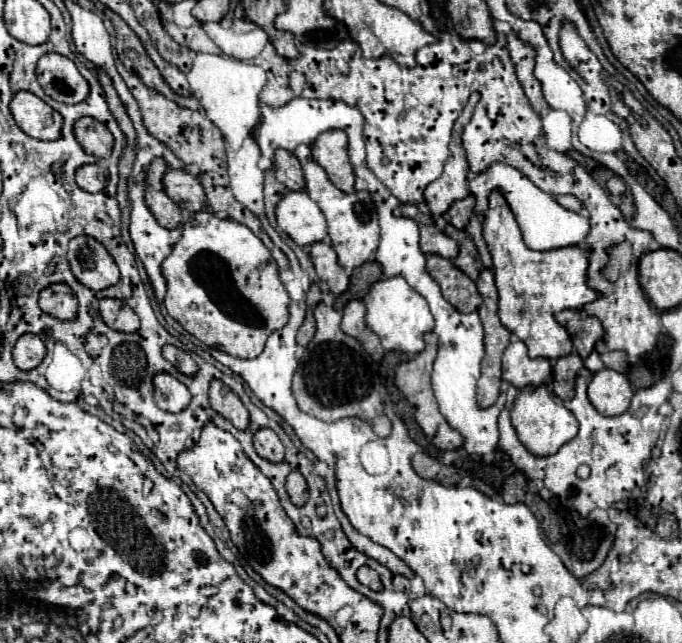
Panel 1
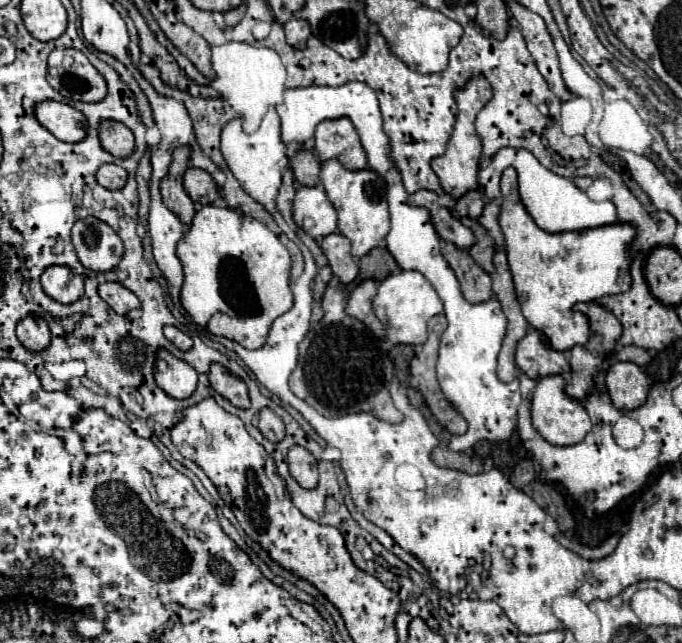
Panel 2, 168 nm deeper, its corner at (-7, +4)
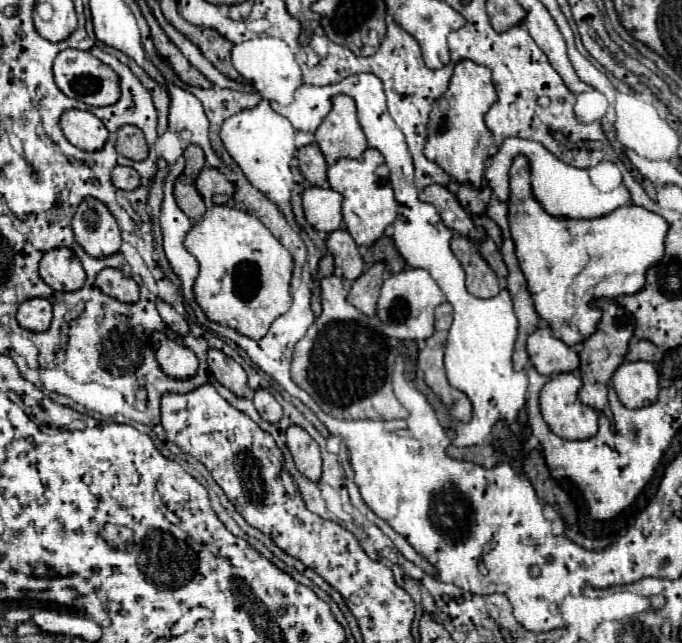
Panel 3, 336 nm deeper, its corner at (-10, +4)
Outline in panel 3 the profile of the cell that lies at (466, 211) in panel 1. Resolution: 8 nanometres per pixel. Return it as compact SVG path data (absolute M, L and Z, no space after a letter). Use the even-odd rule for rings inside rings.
M462 183L460 189L458 189L458 199L460 199L462 207L472 215L482 215L486 211L490 195L492 195L490 187L476 189L470 183Z

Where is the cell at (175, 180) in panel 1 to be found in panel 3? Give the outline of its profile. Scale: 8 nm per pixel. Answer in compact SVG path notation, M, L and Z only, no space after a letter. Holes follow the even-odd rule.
M204 167L196 179L196 187L208 205L224 205L234 197L234 183L230 183L218 169Z

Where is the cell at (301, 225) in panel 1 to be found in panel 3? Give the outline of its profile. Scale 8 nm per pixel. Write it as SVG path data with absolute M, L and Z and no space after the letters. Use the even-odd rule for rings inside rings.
M308 187L302 195L304 215L316 231L332 233L342 225L342 195L330 187Z

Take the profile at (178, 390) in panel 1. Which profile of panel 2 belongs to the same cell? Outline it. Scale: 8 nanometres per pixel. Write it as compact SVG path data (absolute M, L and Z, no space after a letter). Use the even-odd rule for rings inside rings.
M159 349L159 359L167 361L167 371L155 371L157 385L175 399L187 399L197 389L197 373L185 361L173 357L167 349Z

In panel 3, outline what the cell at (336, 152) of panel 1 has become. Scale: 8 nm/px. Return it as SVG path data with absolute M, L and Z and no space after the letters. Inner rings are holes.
M334 97L332 111L316 129L316 143L324 153L328 165L336 163L342 157L362 157L362 153L368 149L368 143L356 119L356 105L352 97Z

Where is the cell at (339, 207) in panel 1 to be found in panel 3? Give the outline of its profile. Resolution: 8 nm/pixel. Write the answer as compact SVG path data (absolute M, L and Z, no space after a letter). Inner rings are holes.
M366 149L364 159L340 159L328 169L328 181L334 191L344 195L342 213L344 225L348 233L354 237L358 245L370 247L384 229L394 223L398 213L398 203L394 199L394 191L390 185L390 171L384 163L382 153L378 149Z

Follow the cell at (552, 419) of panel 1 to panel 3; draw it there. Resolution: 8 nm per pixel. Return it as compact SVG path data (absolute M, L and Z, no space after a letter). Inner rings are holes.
M560 373L550 377L550 381L542 387L540 393L540 409L548 427L562 439L590 439L598 431L598 413L596 409L582 405L578 401L578 389L582 387L582 379L578 373Z

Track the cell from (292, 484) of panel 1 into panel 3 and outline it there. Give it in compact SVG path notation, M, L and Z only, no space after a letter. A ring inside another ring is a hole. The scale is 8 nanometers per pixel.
M298 425L286 429L286 445L294 457L294 463L302 475L318 481L322 475L322 457L318 443Z

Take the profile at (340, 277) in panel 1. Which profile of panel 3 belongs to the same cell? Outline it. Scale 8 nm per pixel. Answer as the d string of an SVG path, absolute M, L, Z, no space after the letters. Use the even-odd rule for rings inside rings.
M338 229L332 231L328 235L328 251L334 255L336 261L336 275L354 281L360 277L360 273L364 271L364 261L362 255L358 251L356 241L350 237L350 233L346 229Z

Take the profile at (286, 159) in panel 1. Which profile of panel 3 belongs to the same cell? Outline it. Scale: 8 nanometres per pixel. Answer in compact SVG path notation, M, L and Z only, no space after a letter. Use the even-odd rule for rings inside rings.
M310 143L302 149L298 149L298 161L300 161L300 171L302 175L316 187L322 187L326 183L326 159L322 151L318 149L316 143Z

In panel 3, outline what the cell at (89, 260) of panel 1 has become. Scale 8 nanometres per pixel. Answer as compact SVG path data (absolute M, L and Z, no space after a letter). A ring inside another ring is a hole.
M94 197L82 199L72 217L72 229L76 241L92 257L108 257L120 251L122 237L118 223L108 207Z

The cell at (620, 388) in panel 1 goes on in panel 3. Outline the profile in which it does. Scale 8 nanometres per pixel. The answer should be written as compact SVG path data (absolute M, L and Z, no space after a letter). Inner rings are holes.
M626 361L622 363L614 377L612 385L620 397L620 401L628 409L646 407L658 399L658 371L648 361Z

